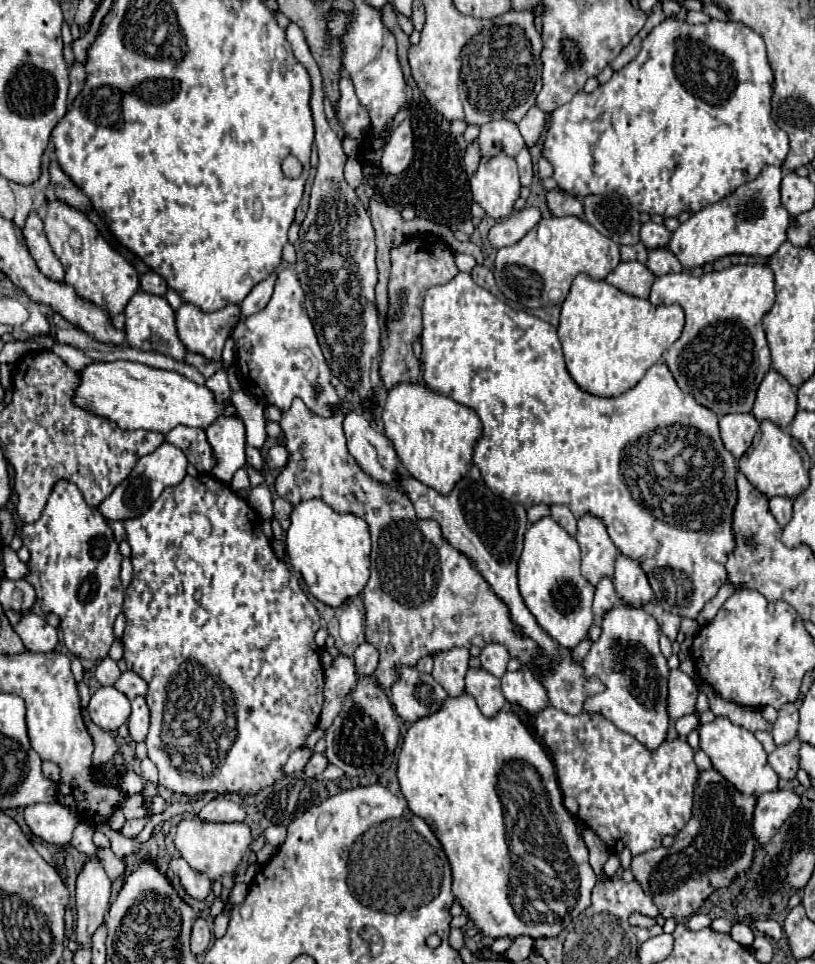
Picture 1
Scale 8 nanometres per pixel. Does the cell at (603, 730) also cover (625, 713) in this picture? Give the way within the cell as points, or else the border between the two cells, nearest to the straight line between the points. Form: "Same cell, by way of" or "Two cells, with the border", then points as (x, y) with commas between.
Two cells, with the border (583, 712), (589, 715), (602, 715), (613, 723), (617, 729), (629, 733), (646, 748)

